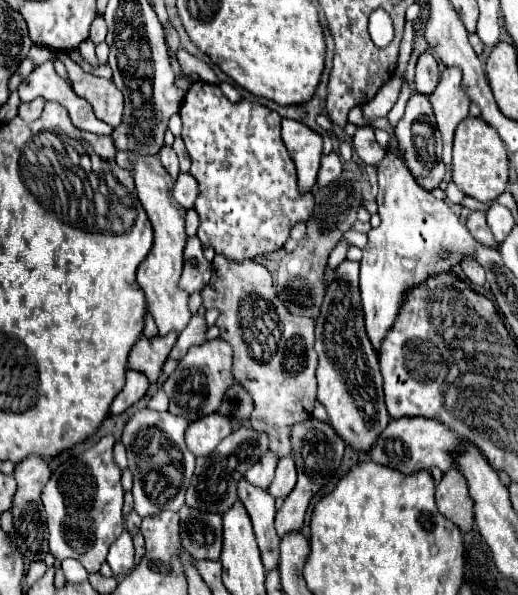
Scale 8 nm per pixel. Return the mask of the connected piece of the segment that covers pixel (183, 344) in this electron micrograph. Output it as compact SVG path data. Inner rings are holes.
M194 314L192 320L190 320L190 324L180 332L176 346L170 352L170 358L182 360L186 356L186 352L188 352L190 346L204 344L206 342L206 330L208 330L208 324L206 324L204 314Z

